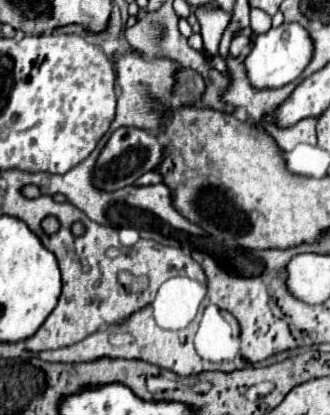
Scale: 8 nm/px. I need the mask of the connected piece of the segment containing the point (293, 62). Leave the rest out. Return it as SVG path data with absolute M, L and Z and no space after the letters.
M283 23L277 29L269 29L263 35L253 39L253 47L245 57L243 65L247 71L247 79L253 89L279 89L291 81L295 81L303 69L309 65L313 55L313 41L309 31L299 23Z

